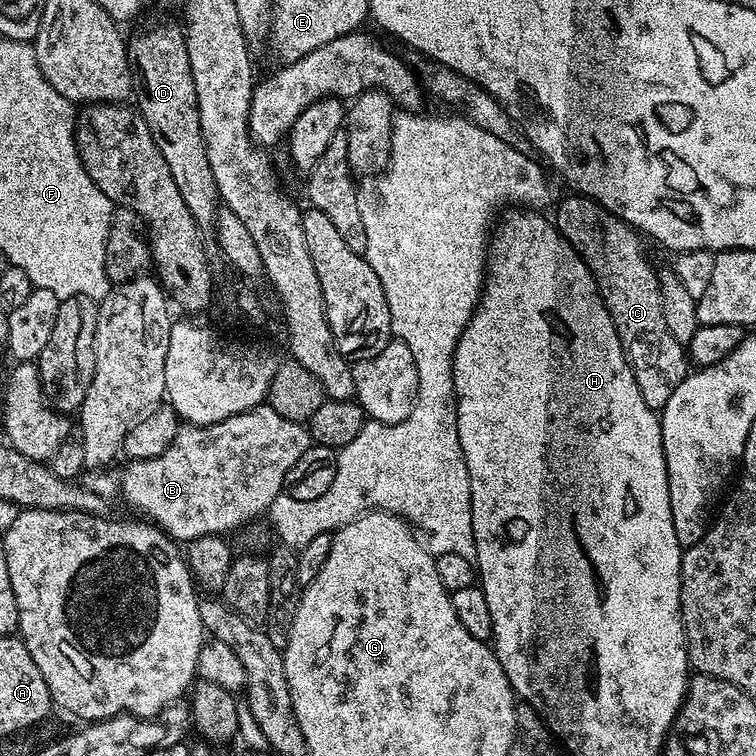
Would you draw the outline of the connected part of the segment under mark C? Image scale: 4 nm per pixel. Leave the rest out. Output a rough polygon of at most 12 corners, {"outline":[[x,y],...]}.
{"outline":[[589,196],[554,223],[586,262],[650,410],[689,374],[641,233]]}

